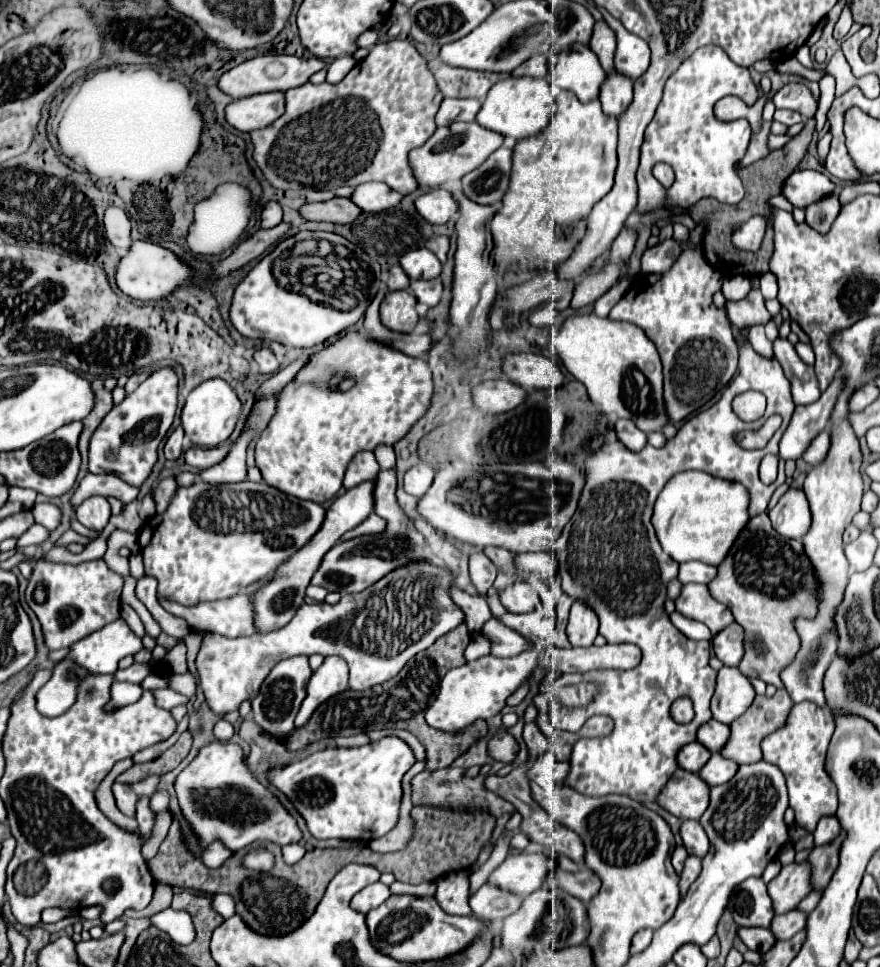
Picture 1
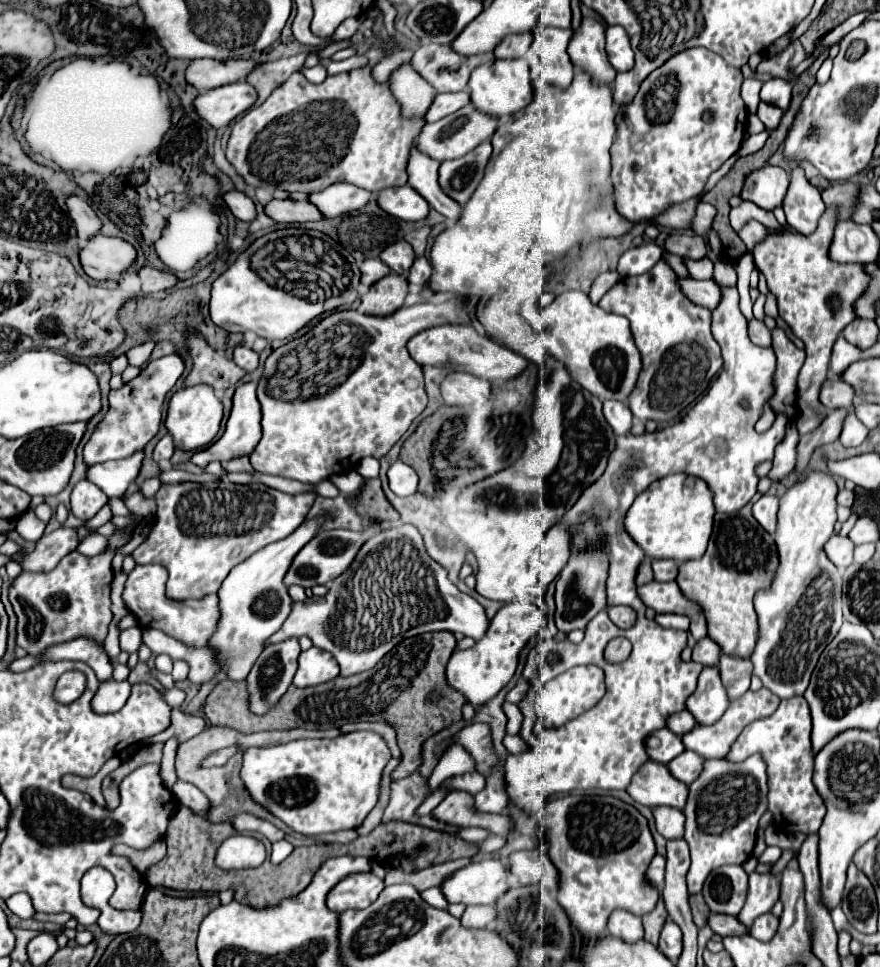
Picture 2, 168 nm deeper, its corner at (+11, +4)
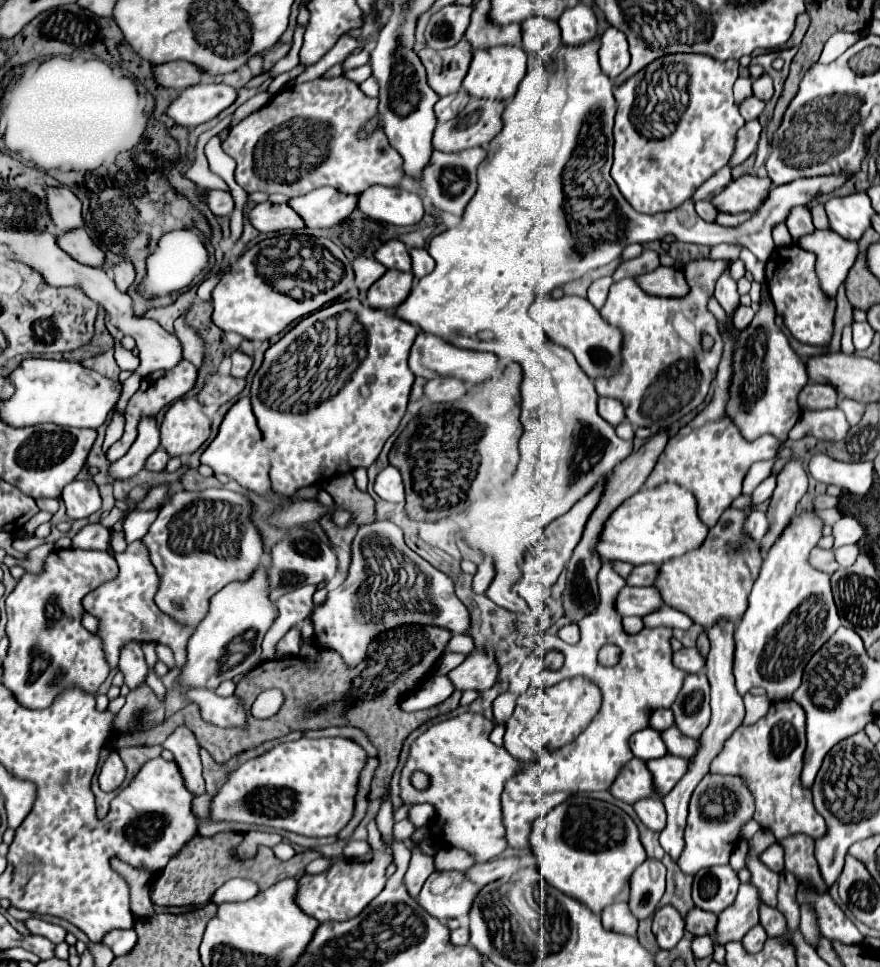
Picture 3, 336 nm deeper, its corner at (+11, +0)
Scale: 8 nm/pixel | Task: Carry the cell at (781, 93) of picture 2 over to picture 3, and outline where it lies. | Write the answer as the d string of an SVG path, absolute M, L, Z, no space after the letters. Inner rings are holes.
M763 74L761 78L753 80L753 94L763 102L773 96L773 80L769 74Z

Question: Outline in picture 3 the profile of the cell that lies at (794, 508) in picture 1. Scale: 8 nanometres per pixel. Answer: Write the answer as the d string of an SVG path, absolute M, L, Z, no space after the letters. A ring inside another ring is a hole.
M753 510L753 512L745 518L743 530L745 530L745 534L747 534L749 538L753 538L755 542L759 542L759 540L765 536L765 530L767 530L767 518L765 518L765 512Z

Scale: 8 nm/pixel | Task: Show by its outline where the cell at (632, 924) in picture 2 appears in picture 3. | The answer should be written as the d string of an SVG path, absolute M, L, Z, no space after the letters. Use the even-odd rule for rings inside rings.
M617 902L607 906L601 912L601 922L607 930L619 932L619 934L629 934L635 936L637 934L637 918L633 918L633 914L629 914L629 906L627 902Z

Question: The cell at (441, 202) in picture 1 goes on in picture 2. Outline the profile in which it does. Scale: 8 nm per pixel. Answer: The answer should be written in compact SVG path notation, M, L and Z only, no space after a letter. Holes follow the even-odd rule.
M411 186L383 190L377 196L377 202L391 216L407 220L407 222L417 222L417 220L427 218L429 210L431 210L429 202L425 202L425 198L421 194L417 194L417 190L413 190Z

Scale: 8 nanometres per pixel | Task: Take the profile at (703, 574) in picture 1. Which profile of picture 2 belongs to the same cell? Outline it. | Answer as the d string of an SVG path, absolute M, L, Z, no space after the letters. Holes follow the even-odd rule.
M653 560L651 566L653 566L657 582L675 580L677 574L679 574L679 564L675 560Z

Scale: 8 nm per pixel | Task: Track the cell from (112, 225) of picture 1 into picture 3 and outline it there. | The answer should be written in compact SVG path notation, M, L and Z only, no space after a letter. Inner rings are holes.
M49 186L45 192L47 192L49 216L51 216L51 220L53 220L53 224L57 226L59 232L83 226L81 200L69 188Z

